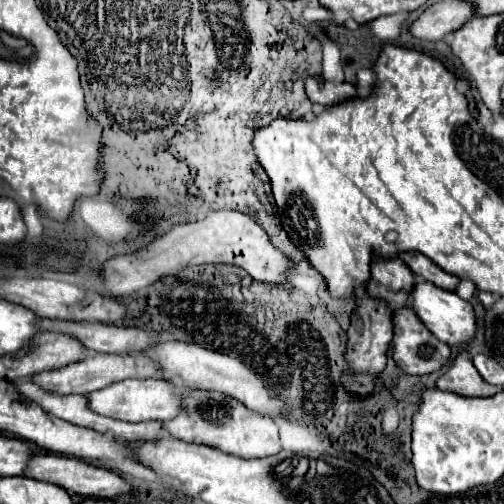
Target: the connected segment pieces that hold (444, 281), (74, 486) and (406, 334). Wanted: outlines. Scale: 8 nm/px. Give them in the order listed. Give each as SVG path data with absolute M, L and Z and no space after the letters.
M406 251L406 253L400 253L400 259L412 269L412 273L420 279L426 279L426 281L432 281L434 285L440 285L442 289L456 289L458 285L458 277L456 275L450 275L446 273L444 269L440 269L434 261L430 261L426 255L418 253L418 251Z
M34 455L32 465L28 465L26 477L56 483L56 485L68 489L70 493L84 495L84 497L96 497L96 499L114 499L116 495L130 491L130 485L118 473L104 469L104 467L90 465L80 459L70 459L70 457L60 457L60 455Z
M408 307L394 311L394 339L392 357L406 375L428 375L438 371L450 357L448 345L436 341Z

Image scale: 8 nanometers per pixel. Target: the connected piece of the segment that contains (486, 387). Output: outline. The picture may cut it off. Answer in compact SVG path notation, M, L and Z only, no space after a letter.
M468 351L456 355L452 367L436 381L436 387L464 397L490 397L502 391L502 387L494 387L480 377Z

